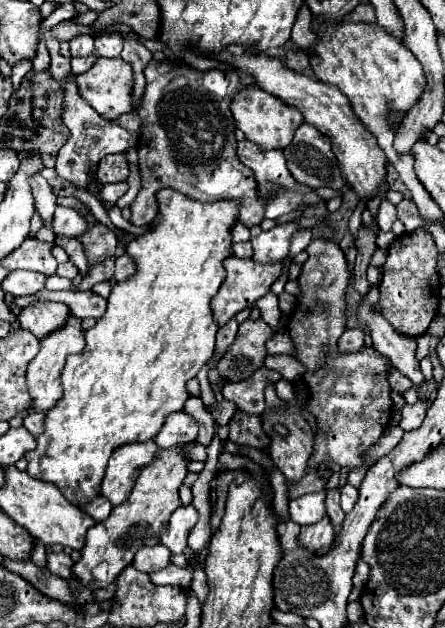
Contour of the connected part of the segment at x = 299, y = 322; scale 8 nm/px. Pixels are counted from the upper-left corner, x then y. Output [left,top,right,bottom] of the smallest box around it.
[288,237,392,499]

